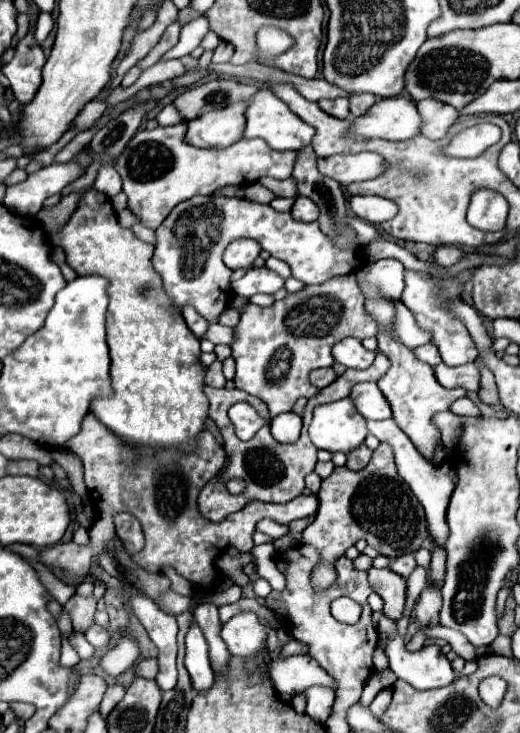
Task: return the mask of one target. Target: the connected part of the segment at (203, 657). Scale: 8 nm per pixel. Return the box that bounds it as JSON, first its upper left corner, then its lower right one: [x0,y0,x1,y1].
[185,624,215,692]

